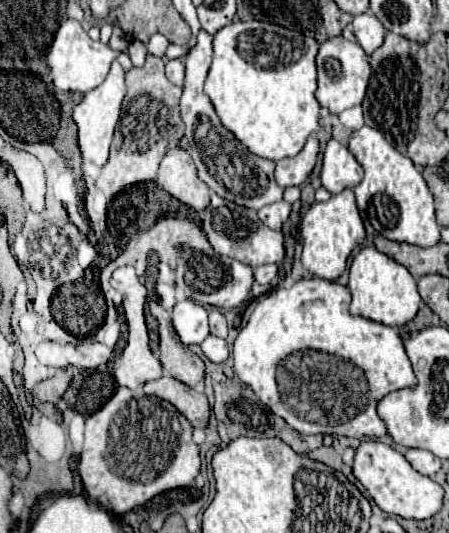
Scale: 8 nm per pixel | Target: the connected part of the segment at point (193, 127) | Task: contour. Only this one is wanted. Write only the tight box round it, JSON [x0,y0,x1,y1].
[181,30,283,210]

